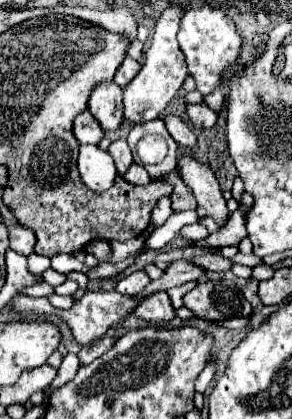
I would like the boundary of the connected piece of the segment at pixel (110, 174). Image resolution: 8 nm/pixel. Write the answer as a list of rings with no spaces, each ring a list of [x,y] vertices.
[[[81,146],[77,164],[83,184],[93,192],[109,190],[117,178],[113,158],[99,146]]]

